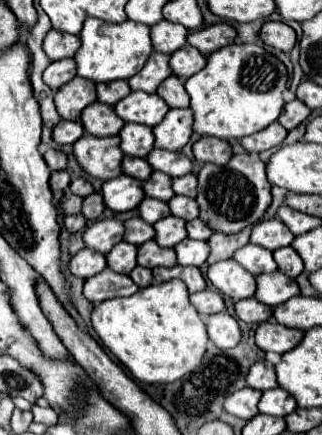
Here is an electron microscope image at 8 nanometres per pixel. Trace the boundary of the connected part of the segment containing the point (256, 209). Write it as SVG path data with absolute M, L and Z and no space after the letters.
M247 152L233 156L225 166L205 164L197 178L199 178L197 204L201 210L199 218L211 230L235 234L245 226L257 224L271 204L271 182L267 180L267 164L263 160L253 162Z

